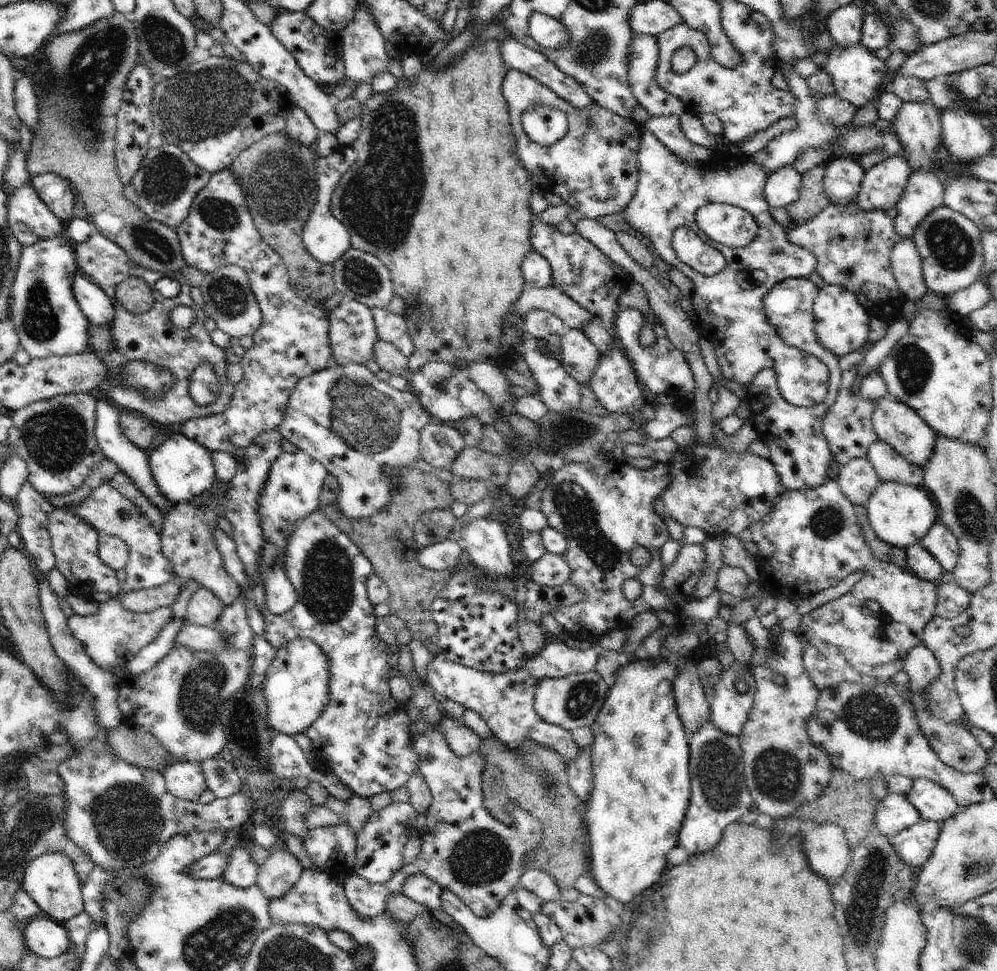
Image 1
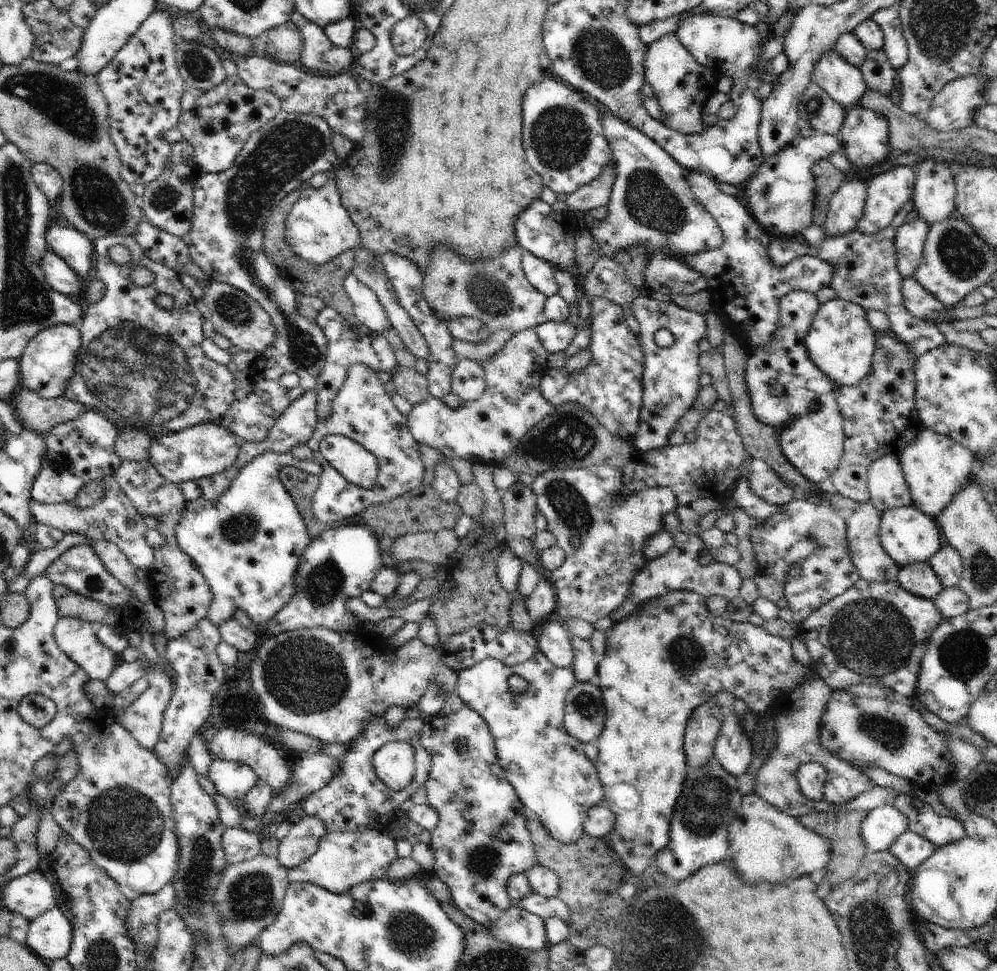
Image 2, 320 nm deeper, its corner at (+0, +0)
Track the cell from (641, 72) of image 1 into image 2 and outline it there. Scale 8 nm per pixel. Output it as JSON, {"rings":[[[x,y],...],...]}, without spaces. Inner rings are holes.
{"rings":[[[676,33],[664,35],[648,46],[644,60],[645,81],[652,86],[661,110],[659,121],[683,135],[704,134],[710,127],[704,128],[702,124],[702,111],[707,102],[702,98],[718,92],[716,86],[719,78],[712,76],[713,72],[700,64],[686,47],[682,46]]]}

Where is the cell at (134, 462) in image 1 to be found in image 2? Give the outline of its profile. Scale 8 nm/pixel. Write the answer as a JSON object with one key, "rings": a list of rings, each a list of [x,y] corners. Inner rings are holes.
{"rings":[[[265,452],[242,468],[228,490],[225,490],[217,501],[205,499],[200,495],[188,502],[175,528],[178,546],[193,560],[209,584],[213,597],[206,617],[218,628],[222,623],[232,620],[238,609],[246,612],[255,625],[267,623],[296,594],[294,577],[302,553],[310,544],[311,538],[294,499],[287,493],[280,480],[281,468],[284,467],[296,467],[311,475],[320,475],[322,470],[314,459],[300,461],[292,453]]]}

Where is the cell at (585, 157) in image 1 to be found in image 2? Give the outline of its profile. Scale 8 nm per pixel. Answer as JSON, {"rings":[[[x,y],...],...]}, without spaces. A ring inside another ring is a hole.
{"rings":[[[557,77],[538,81],[522,102],[523,147],[527,163],[554,192],[572,194],[592,182],[613,160],[599,106]]]}

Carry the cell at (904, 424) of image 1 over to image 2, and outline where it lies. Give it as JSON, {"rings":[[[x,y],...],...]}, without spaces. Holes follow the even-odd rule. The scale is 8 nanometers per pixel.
{"rings":[[[924,428],[919,438],[903,449],[898,458],[911,492],[912,505],[935,520],[950,504],[955,494],[972,482],[970,470],[976,456],[968,447],[953,438]]]}

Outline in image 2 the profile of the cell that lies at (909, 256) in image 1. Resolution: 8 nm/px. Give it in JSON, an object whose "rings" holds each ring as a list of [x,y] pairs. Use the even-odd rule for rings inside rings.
{"rings":[[[914,278],[903,280],[901,286],[904,306],[916,318],[935,321],[944,317],[946,307]]]}

